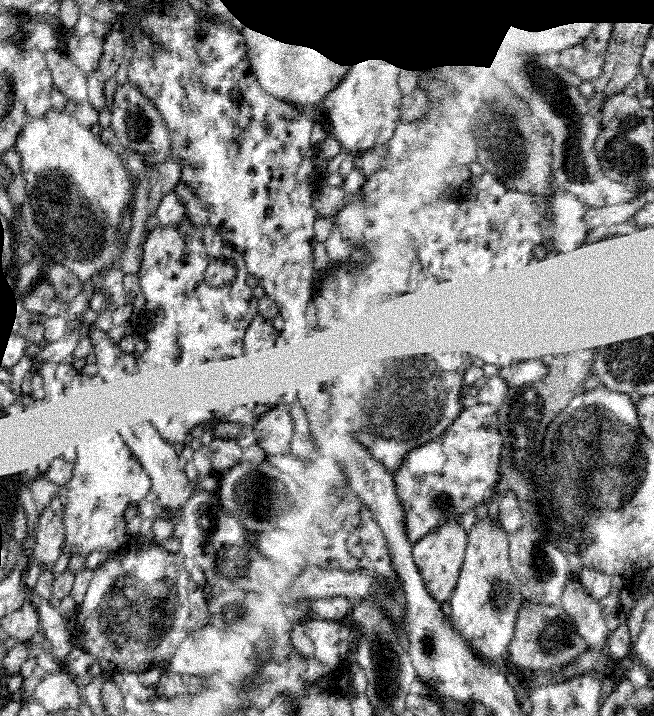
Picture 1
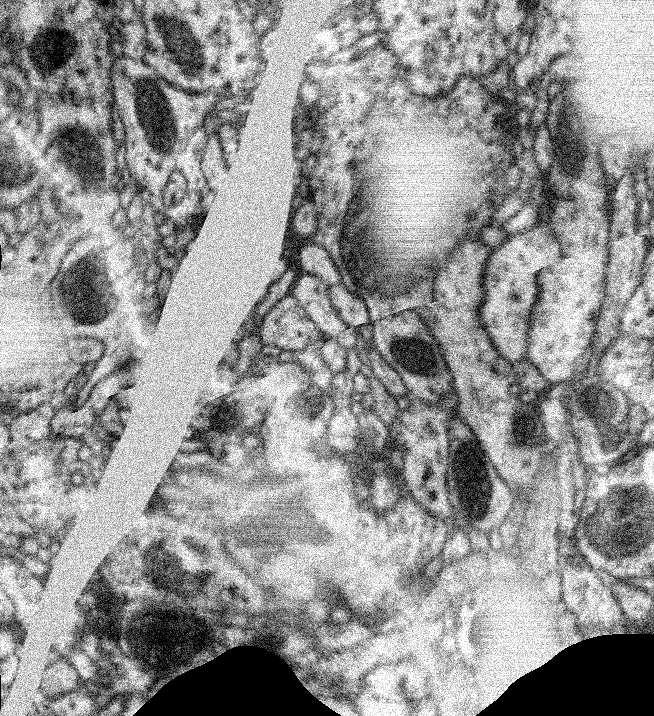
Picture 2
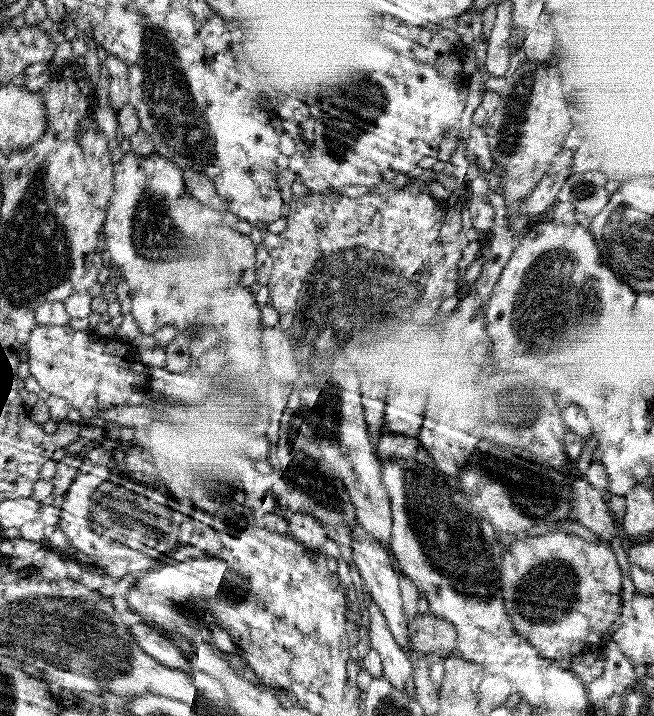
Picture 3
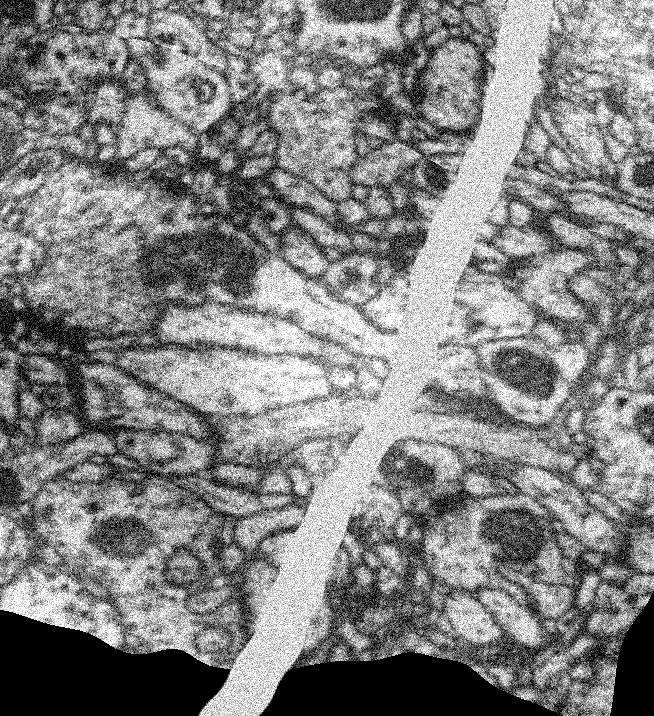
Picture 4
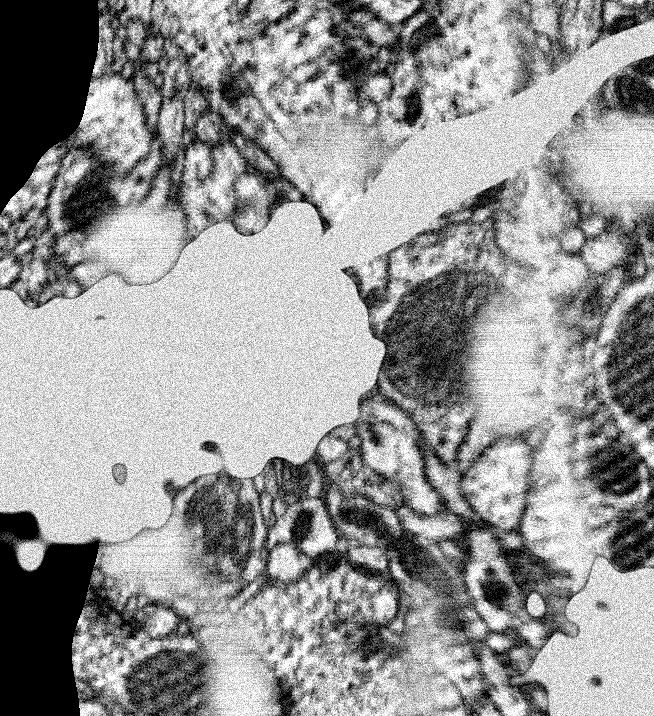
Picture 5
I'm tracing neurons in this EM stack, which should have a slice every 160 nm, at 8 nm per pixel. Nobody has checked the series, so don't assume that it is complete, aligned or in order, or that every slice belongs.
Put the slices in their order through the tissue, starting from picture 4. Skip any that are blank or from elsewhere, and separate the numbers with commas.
4, 2, 3, 5, 1

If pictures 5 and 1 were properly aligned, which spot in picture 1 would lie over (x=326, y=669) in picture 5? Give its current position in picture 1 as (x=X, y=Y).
(x=255, y=715)

